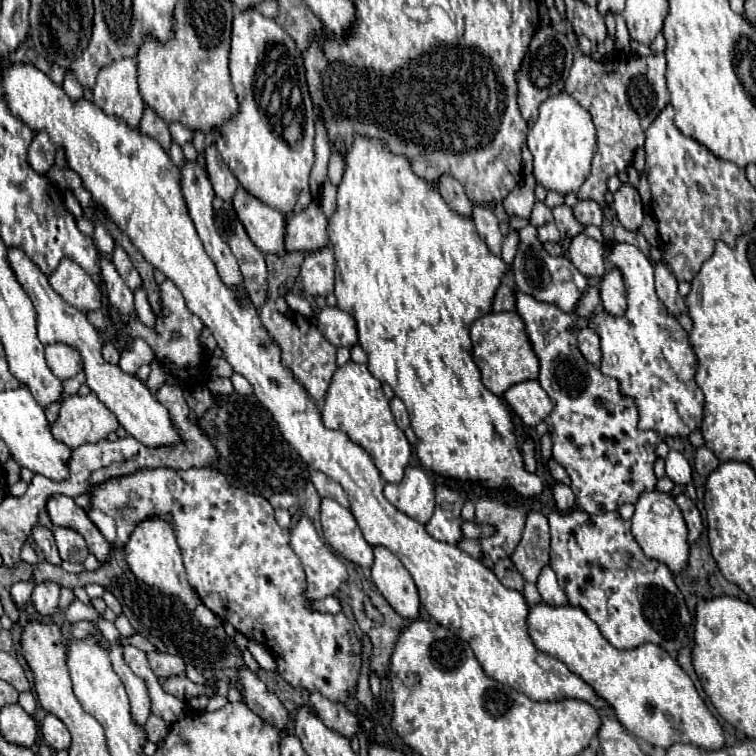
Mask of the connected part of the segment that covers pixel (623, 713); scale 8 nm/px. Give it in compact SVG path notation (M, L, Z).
M546 603L530 607L528 631L534 645L568 665L614 709L626 731L634 737L668 749L674 743L688 743L700 749L722 749L724 731L698 695L692 679L682 671L676 659L654 643L620 651L612 647L600 633L598 625L578 607L550 607Z

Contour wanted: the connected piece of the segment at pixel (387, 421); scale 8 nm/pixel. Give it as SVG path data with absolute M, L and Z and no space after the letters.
M348 361L344 367L336 369L324 399L322 421L328 429L338 429L346 433L350 441L366 449L384 481L388 483L402 481L404 469L412 457L412 449L404 431L398 429L398 425L394 423L388 399L382 393L382 383L368 371L366 365Z

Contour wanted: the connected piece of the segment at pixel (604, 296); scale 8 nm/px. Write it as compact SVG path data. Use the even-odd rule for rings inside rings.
M618 269L608 271L600 281L600 299L608 315L620 317L626 311L626 289Z

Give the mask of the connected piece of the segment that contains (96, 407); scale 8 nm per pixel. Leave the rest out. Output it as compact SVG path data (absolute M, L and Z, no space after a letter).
M94 393L86 397L72 395L62 403L52 435L66 447L76 449L106 439L118 427L120 423L114 413Z

